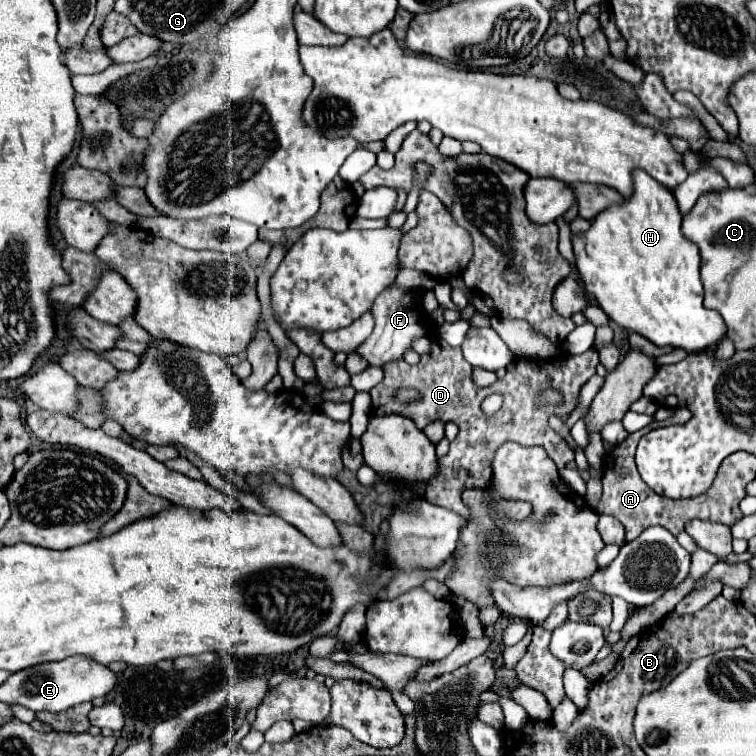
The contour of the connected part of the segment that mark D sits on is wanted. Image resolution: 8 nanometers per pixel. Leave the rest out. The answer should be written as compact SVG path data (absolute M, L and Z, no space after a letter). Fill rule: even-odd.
M434 339L430 353L422 355L418 365L408 365L406 361L392 361L384 365L384 379L380 385L376 385L372 395L372 407L380 415L398 413L416 423L418 429L423 430L428 423L442 419L442 421L454 421L460 431L456 439L450 443L448 455L438 459L438 473L430 479L426 489L426 499L434 505L446 507L456 511L458 515L466 517L468 509L464 507L460 495L464 489L484 489L490 483L492 473L492 457L494 451L506 443L516 441L522 445L540 445L546 449L546 453L554 459L554 463L562 469L570 459L574 459L574 451L568 447L564 437L560 437L554 429L548 425L548 415L562 415L572 413L574 401L578 397L580 387L596 373L598 365L598 353L586 351L582 355L564 357L560 361L552 359L519 358L507 367L506 377L497 380L489 387L478 387L470 375L470 363L466 363L460 347L450 347L444 339ZM400 389L416 389L420 393L420 399L416 403L398 403L396 395ZM546 389L560 391L564 401L560 405L550 405L550 409L538 409L536 397ZM494 392L502 393L504 405L494 415L486 415L480 407L480 403L486 399L486 395Z

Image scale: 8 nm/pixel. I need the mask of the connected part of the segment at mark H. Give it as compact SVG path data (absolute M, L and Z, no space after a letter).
M636 169L632 173L634 193L622 203L616 203L598 213L588 231L572 233L572 249L576 269L584 281L584 289L596 297L598 307L620 327L640 333L654 345L682 347L686 351L704 351L716 347L724 337L724 319L702 305L702 281L700 281L700 251L682 235L682 213L678 201L670 189L662 187L646 171Z

